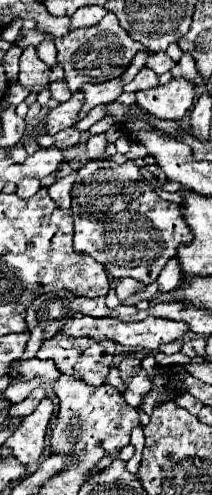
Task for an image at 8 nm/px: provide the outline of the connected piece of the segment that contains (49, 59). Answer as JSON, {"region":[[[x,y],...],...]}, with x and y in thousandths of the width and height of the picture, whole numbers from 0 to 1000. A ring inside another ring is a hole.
{"region":[[[212,75],[212,83],[175,95],[175,107],[184,107],[184,115],[193,115],[193,123],[231,135],[231,139],[250,139],[250,131],[269,127],[269,103],[259,103],[259,91],[250,91],[250,75]]]}

